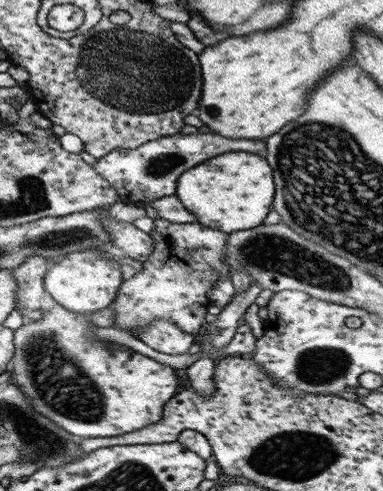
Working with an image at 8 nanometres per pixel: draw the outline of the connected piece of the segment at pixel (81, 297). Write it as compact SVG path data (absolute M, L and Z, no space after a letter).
M86 248L68 252L50 261L49 268L42 278L42 287L53 300L73 313L91 314L109 307L122 283L120 264L103 257L99 248Z

